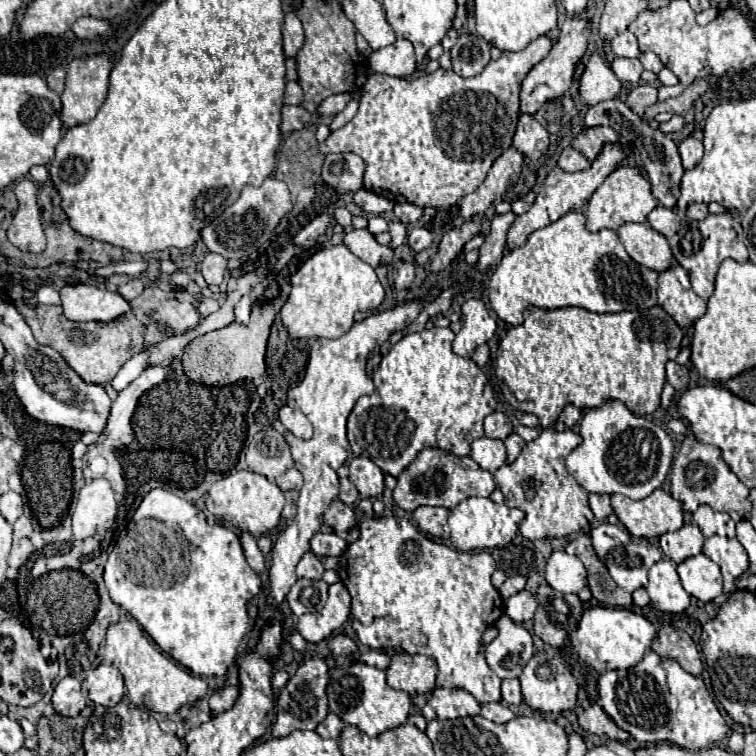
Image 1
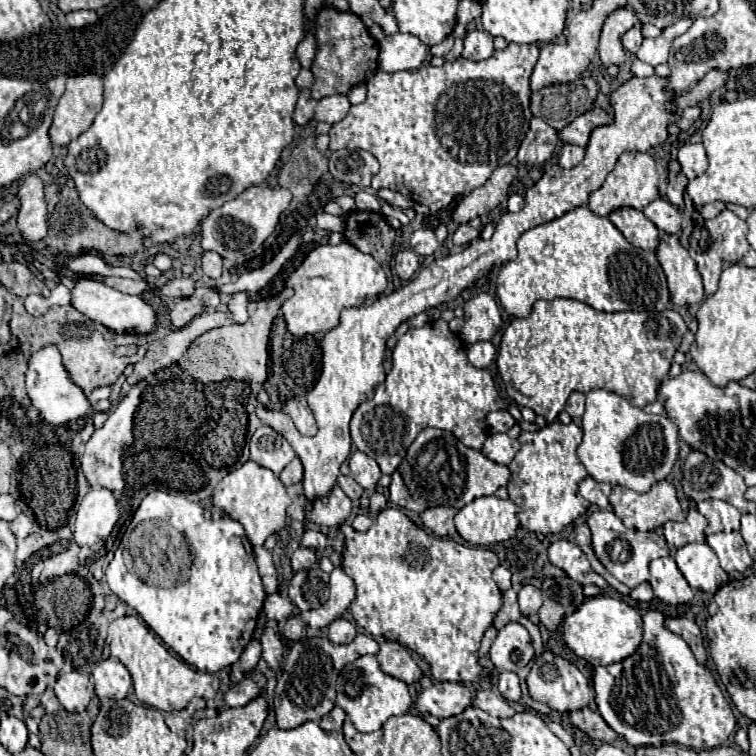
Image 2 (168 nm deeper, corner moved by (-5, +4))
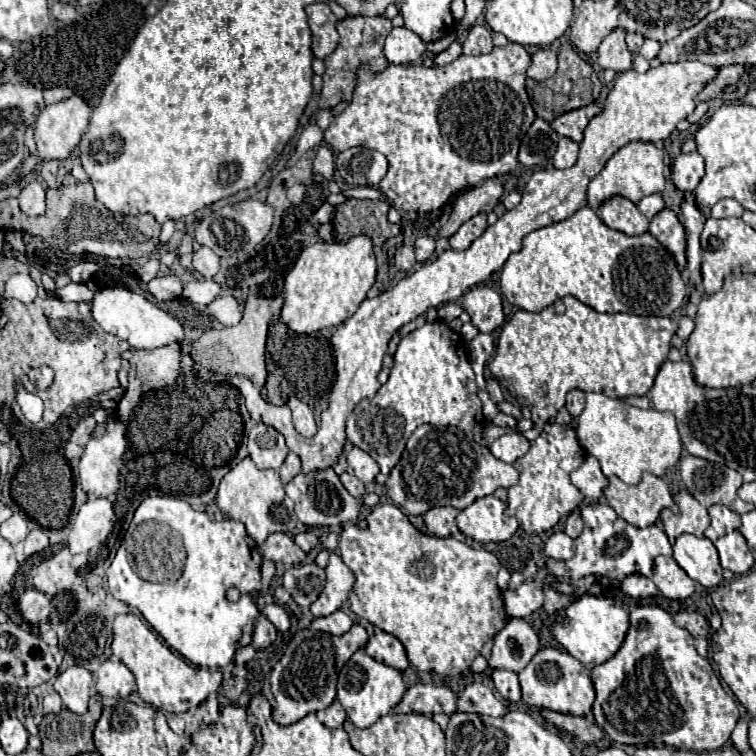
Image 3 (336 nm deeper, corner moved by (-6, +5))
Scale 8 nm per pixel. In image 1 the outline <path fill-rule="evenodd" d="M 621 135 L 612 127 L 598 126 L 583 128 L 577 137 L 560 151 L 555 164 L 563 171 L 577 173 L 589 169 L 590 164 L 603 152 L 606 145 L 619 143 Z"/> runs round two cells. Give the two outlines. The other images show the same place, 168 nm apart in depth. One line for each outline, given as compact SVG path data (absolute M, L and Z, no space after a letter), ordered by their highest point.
M598 126L583 128L571 142L571 146L593 163L606 145L614 145L620 140L621 135L616 133L612 127Z
M566 146L560 151L559 158L555 159L555 164L560 166L563 171L577 173L589 169L591 161L588 161L584 154L574 149L574 147Z

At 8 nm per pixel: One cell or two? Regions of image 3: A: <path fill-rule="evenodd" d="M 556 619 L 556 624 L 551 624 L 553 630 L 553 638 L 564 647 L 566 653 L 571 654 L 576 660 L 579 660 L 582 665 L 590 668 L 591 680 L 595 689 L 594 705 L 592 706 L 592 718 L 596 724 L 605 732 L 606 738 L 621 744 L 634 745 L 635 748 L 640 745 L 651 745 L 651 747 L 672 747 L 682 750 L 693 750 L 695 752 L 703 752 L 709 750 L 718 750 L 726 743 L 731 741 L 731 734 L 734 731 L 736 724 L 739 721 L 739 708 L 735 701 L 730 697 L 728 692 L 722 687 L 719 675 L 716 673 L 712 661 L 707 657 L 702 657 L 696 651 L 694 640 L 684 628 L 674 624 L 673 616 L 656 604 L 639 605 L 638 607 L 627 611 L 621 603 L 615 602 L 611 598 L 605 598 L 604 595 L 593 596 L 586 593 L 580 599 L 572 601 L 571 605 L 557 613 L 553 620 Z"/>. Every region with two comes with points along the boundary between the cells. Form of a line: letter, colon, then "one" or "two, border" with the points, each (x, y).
A: two, border (629, 611), (629, 626), (620, 647), (606, 661), (593, 665), (590, 668)

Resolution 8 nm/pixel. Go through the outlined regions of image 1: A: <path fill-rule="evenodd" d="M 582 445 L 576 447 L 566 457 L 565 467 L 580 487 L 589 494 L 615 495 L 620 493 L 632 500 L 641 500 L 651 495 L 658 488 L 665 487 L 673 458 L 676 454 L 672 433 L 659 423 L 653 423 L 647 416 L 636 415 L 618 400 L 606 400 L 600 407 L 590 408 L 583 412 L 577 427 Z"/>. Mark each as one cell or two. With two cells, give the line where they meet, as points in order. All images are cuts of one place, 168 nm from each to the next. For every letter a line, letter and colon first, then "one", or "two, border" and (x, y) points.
A: one

